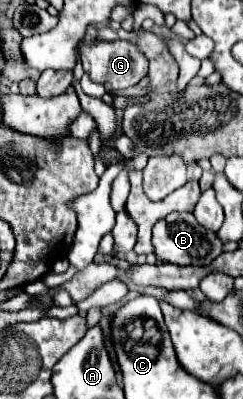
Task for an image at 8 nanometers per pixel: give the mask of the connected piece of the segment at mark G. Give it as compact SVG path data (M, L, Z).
M100 38L82 40L82 46L78 48L78 52L80 52L80 62L84 66L84 72L94 82L102 82L106 86L106 92L136 86L148 74L146 56L134 44L130 44L126 40L114 40L114 42L106 42Z

